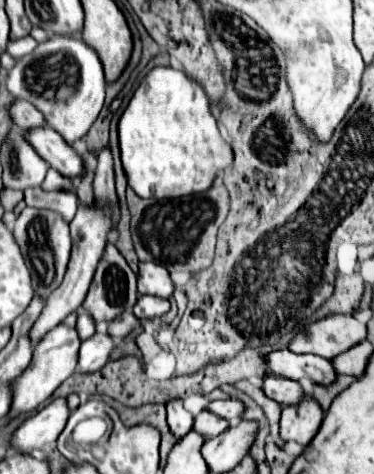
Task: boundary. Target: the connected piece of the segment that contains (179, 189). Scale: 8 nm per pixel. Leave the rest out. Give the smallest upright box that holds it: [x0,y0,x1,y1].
[118,67,232,199]

